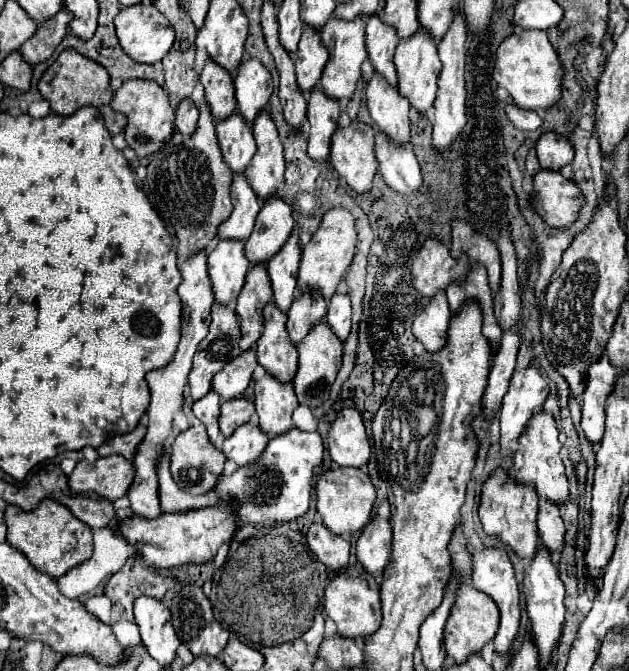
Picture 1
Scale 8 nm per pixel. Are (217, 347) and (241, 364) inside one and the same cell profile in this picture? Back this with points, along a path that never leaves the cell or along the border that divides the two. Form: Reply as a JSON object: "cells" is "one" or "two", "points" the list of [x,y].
{"cells":"two","points":[[211,390],[214,375],[230,359],[239,355],[241,351]]}

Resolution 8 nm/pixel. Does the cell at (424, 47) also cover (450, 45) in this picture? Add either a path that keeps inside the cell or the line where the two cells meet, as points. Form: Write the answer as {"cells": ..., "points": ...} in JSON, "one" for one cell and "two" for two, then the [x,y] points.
{"cells":"two","points":[[430,114],[433,110],[435,96],[438,90],[438,75],[442,68],[442,64],[441,62],[439,62],[437,52],[437,42]]}

